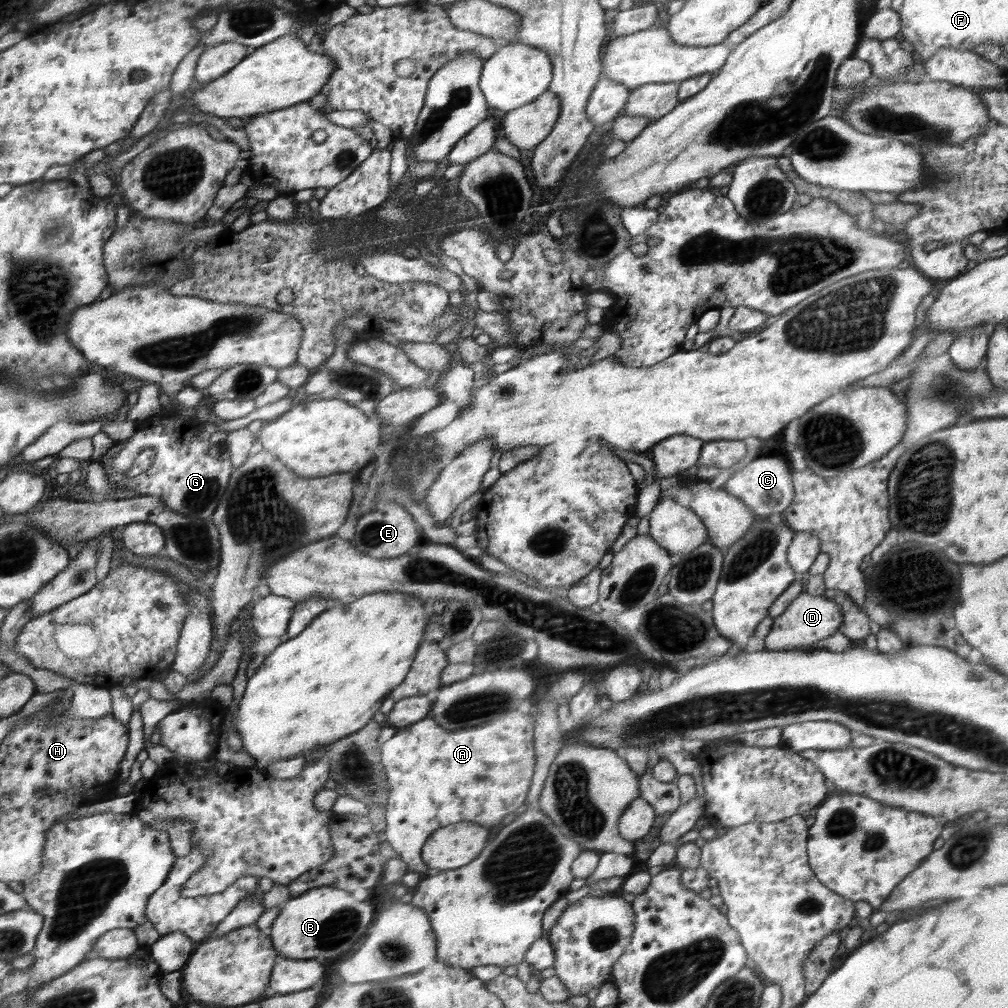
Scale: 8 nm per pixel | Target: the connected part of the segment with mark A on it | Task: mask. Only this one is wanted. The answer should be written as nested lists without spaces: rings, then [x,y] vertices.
[[[508,711],[482,725],[462,730],[444,730],[432,717],[396,730],[394,736],[384,743],[382,766],[387,771],[388,795],[386,841],[408,865],[408,872],[421,876],[430,870],[422,858],[423,847],[436,830],[443,826],[466,821],[480,826],[496,826],[502,818],[527,800],[535,770],[534,743],[535,717],[532,712]]]

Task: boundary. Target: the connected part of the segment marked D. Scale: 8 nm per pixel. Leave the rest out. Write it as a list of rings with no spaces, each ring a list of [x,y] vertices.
[[[803,591],[787,609],[774,619],[771,632],[764,641],[766,650],[794,650],[800,646],[808,647],[818,640],[834,635],[843,624],[844,610],[834,599],[812,595]]]

